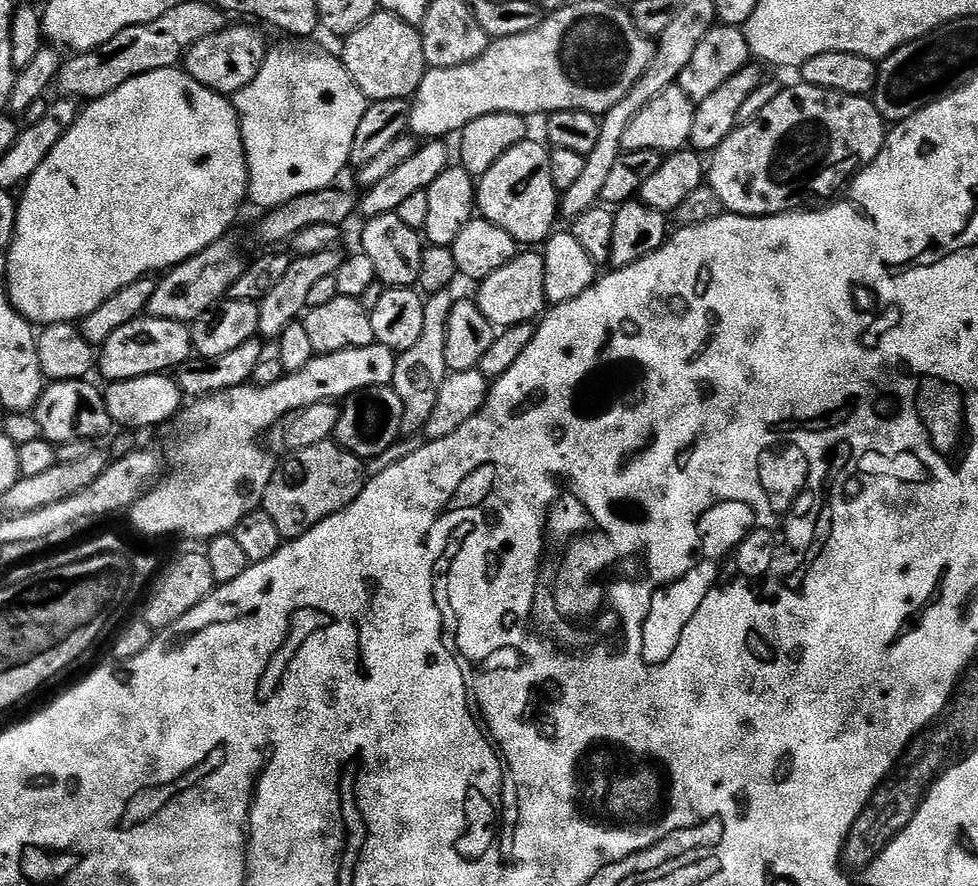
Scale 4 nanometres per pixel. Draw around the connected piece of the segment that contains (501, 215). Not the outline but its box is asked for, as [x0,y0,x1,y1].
[476,138,558,246]

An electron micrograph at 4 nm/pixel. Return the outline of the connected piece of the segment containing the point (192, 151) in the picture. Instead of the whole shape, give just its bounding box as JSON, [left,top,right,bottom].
[6,67,248,325]

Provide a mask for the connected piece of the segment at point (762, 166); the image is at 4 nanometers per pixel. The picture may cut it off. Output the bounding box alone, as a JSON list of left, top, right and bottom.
[706,82,886,216]

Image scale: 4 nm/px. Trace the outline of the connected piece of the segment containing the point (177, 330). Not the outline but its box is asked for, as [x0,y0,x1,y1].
[98,314,193,382]

